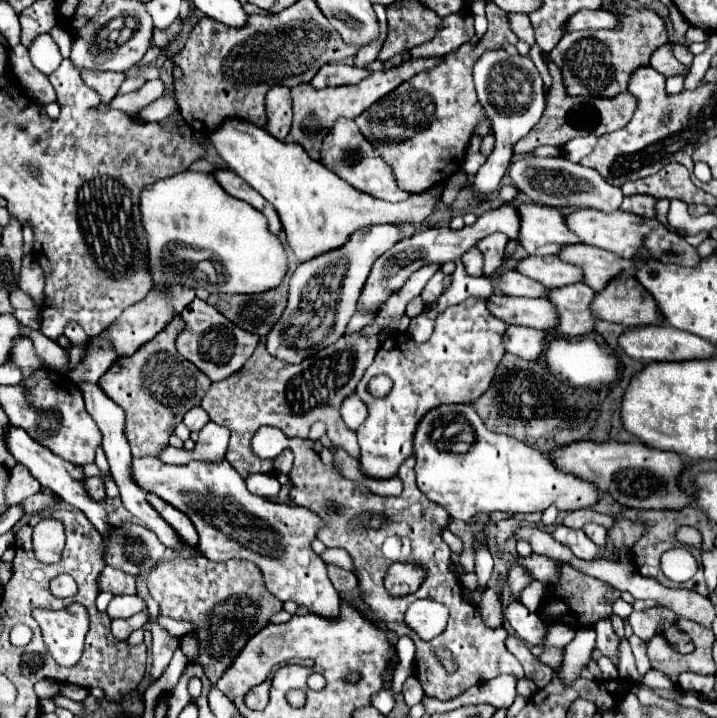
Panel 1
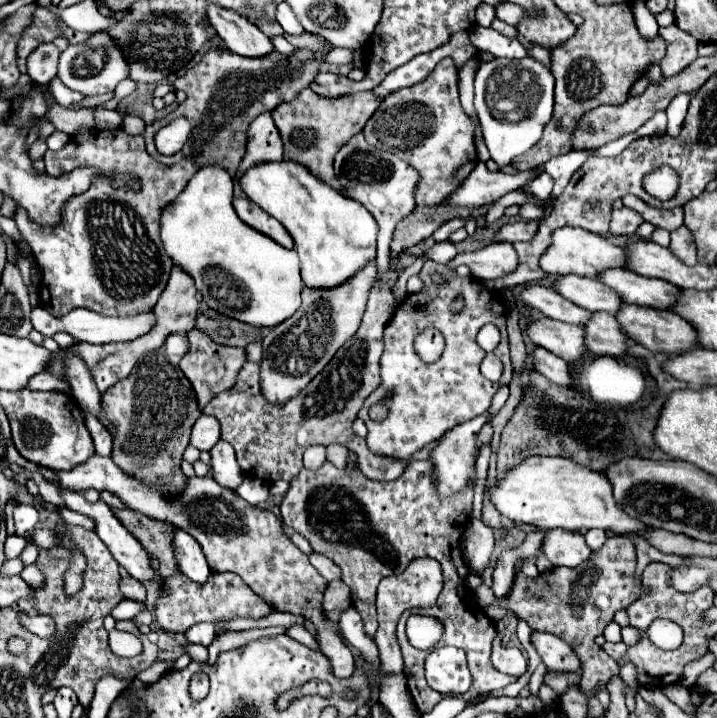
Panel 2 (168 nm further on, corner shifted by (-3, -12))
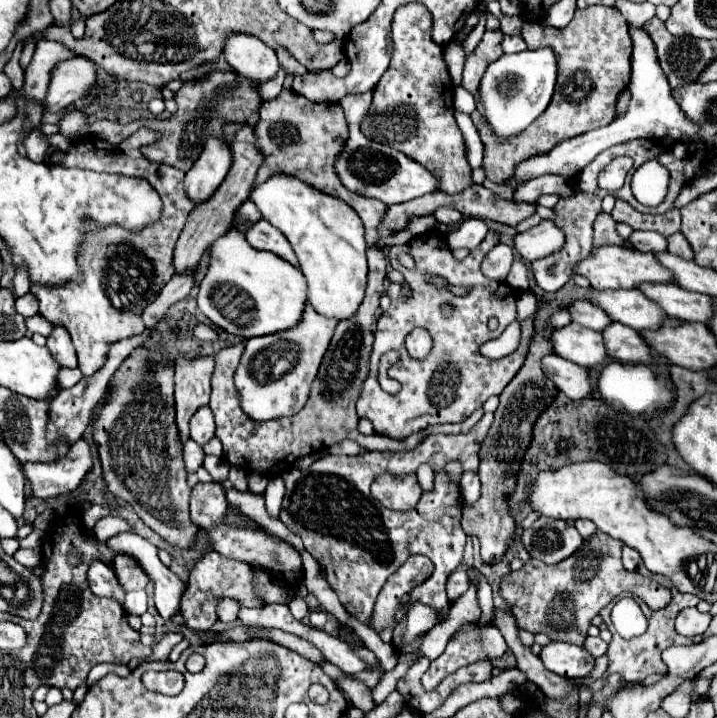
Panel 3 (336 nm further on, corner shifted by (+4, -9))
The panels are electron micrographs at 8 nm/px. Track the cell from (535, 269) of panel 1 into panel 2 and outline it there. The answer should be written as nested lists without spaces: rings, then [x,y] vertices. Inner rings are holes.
[[[561,276],[555,282],[555,290],[589,312],[607,312],[615,316],[623,306],[623,298],[613,288],[583,276]]]

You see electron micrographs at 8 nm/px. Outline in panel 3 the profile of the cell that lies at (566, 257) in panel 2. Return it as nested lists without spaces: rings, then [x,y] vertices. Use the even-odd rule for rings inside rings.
[[[602,245],[592,249],[588,257],[576,263],[574,273],[586,277],[594,289],[634,289],[642,281],[672,283],[670,271],[662,267],[652,253],[640,253],[632,247],[618,247],[618,245]]]

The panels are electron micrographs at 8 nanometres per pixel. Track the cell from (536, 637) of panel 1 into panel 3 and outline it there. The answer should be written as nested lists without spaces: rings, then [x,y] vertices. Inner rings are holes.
[[[562,641],[544,645],[540,651],[540,659],[548,667],[548,671],[574,679],[586,677],[594,667],[594,657],[586,649]]]

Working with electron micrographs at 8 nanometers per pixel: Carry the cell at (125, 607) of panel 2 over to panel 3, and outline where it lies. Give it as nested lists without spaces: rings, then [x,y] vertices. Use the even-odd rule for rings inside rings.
[[[132,591],[124,599],[124,611],[130,615],[142,615],[146,611],[146,591]]]

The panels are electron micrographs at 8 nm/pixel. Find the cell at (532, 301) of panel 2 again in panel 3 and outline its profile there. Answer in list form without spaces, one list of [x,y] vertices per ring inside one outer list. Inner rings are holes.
[[[572,301],[566,307],[568,307],[572,321],[578,325],[584,325],[588,329],[602,331],[608,323],[612,323],[612,319],[600,307],[592,305],[590,301]]]

